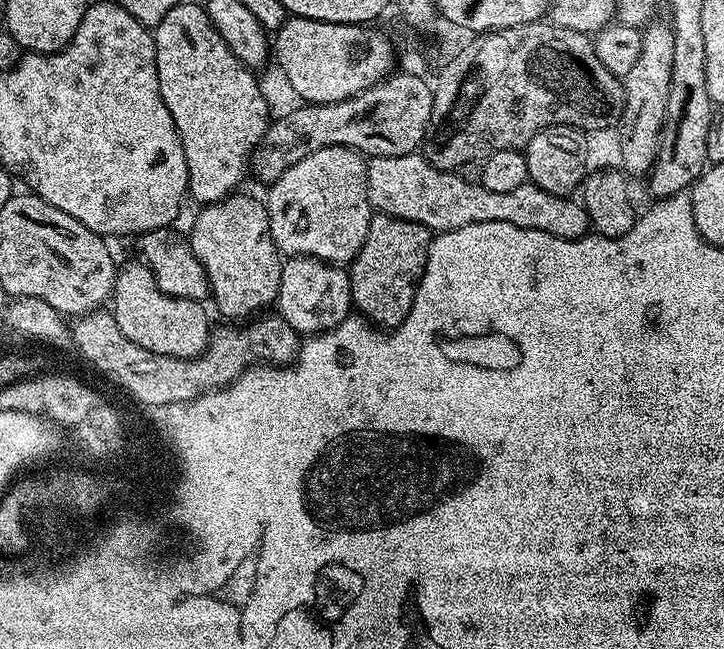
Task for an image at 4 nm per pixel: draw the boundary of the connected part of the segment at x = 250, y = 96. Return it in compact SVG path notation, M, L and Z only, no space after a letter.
M178 2L158 22L154 29L156 41L156 69L158 70L158 86L162 94L162 102L166 102L166 110L170 110L170 118L174 118L176 133L182 142L182 154L186 154L186 170L188 171L187 195L197 200L197 205L213 204L233 195L236 188L250 172L250 157L260 145L260 139L266 134L270 123L268 116L268 100L255 80L253 69L247 68L222 42L218 30L210 22L207 11L196 4Z

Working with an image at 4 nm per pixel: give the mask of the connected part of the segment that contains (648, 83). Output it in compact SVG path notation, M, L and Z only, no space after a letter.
M653 21L641 33L642 50L634 62L633 69L623 77L624 110L618 129L618 152L627 175L643 177L656 161L660 145L661 130L664 128L666 105L670 94L670 74L673 72L674 36L669 23Z

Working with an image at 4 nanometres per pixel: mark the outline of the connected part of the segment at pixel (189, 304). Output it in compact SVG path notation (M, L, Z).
M135 263L128 264L125 268L123 265L117 271L116 285L112 288L110 311L113 318L117 320L118 328L131 342L154 354L166 354L191 363L194 356L200 356L208 347L210 327L208 328L208 312L203 308L205 305L198 300L167 296L162 290L158 290L158 284L154 282L153 274L145 264Z

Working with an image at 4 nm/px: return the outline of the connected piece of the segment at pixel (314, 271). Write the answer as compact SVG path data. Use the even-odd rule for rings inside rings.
M293 256L283 261L280 270L280 285L278 294L274 301L278 309L278 315L290 326L295 332L301 334L319 334L328 332L334 326L338 326L353 311L352 287L348 272L339 264L328 264L324 260L319 260L313 256Z

